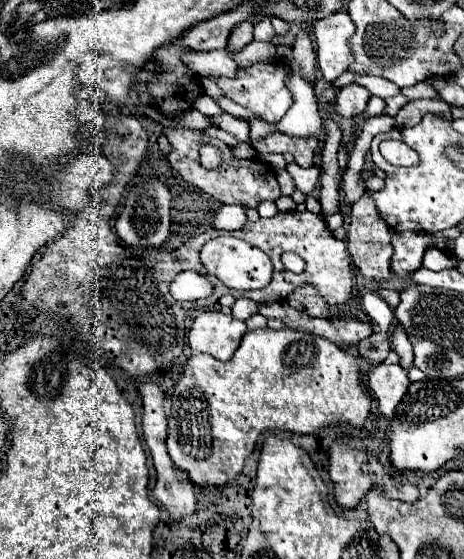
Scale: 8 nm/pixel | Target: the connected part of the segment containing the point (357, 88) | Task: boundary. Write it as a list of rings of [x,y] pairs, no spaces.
[[[352,82],[344,88],[340,88],[338,98],[336,98],[336,114],[342,114],[346,118],[362,114],[368,100],[370,100],[370,92],[364,86]]]

